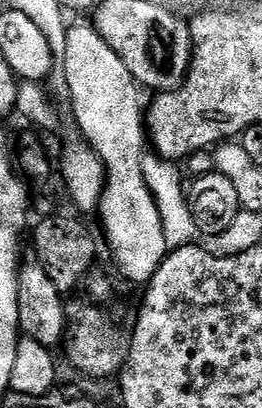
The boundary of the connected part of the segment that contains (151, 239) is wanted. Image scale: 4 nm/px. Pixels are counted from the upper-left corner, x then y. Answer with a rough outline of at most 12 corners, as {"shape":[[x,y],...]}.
{"shape":[[93,25],[63,66],[80,138],[105,167],[99,208],[122,277],[165,262],[143,171],[143,88]]}

